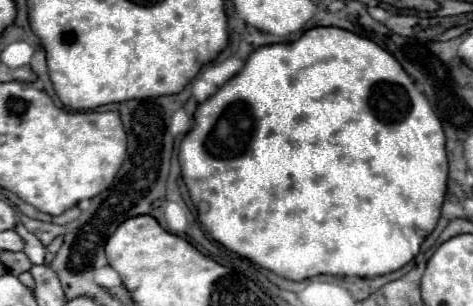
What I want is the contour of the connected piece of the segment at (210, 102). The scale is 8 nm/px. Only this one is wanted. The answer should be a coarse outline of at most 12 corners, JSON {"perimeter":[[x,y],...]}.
{"perimeter":[[342,28],[194,114],[206,232],[288,280],[400,270],[444,132]]}

